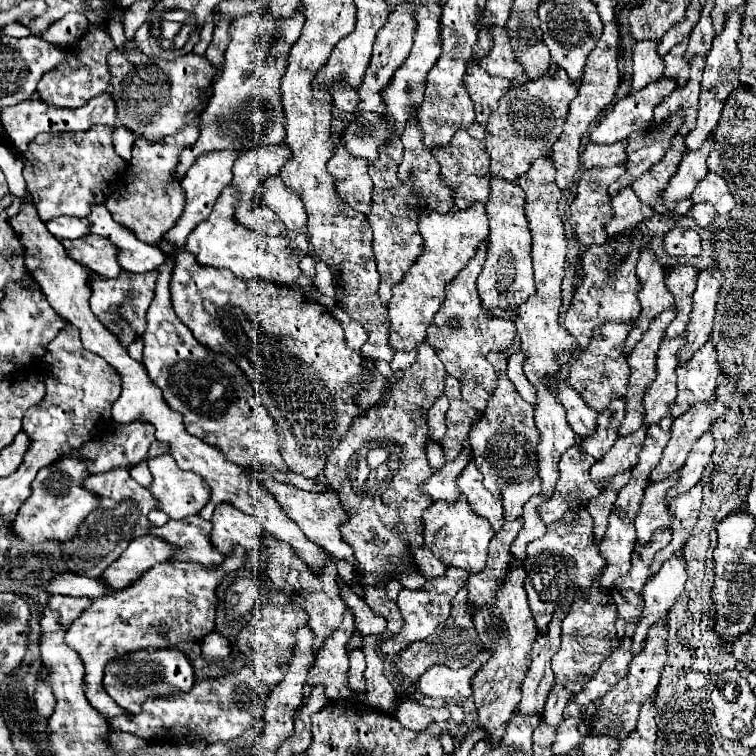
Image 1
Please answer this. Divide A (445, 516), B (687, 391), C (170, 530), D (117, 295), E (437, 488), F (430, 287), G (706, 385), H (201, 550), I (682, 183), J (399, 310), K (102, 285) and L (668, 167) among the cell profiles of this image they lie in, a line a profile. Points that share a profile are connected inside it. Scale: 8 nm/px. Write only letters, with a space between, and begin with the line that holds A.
A
B G
C H
D K
E
F J
I
L

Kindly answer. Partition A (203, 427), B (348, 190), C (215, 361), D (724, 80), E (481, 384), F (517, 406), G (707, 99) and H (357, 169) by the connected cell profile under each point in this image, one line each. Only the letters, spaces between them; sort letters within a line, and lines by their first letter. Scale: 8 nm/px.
A C
B H
D
E
F
G

